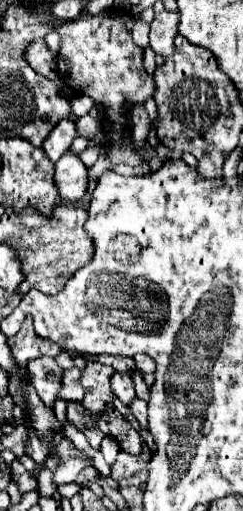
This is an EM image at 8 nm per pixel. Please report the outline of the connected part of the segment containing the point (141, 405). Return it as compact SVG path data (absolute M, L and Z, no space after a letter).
M134 399L134 403L132 403L132 407L130 407L130 411L136 415L136 419L140 421L140 425L142 427L148 427L148 403L146 401L142 401L142 399Z

